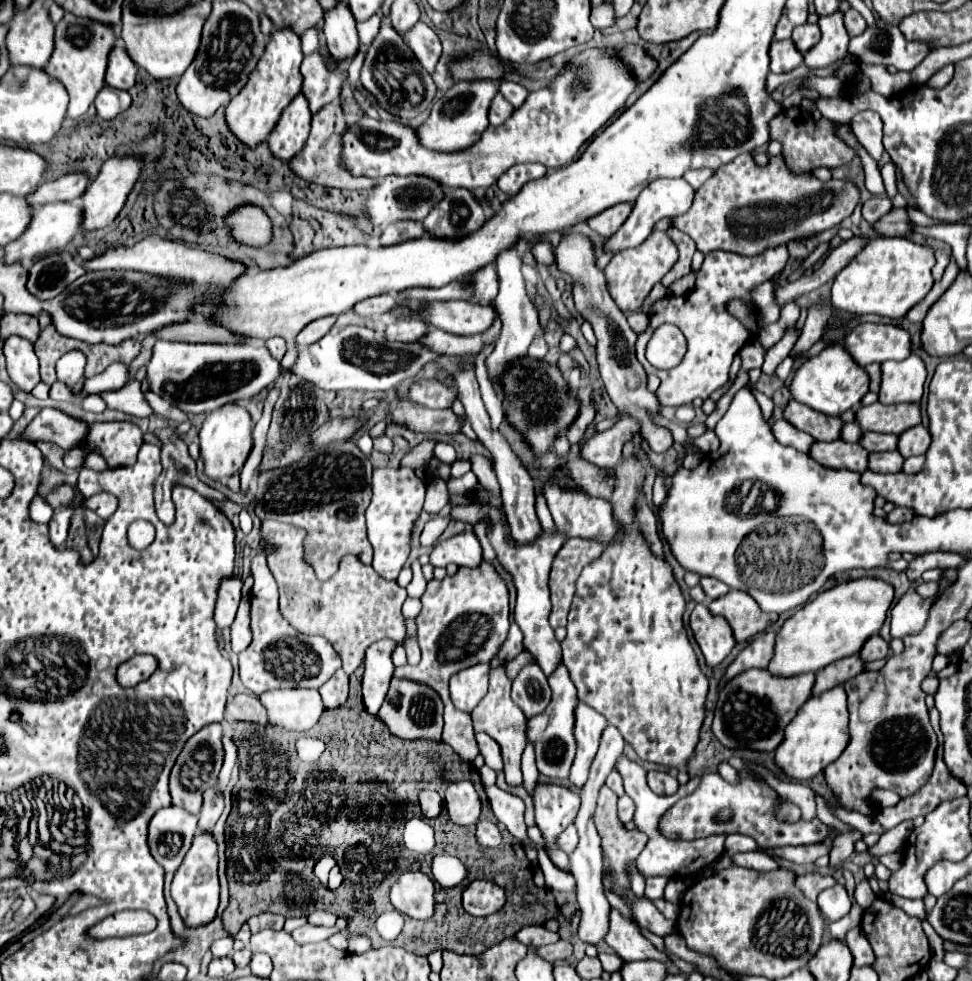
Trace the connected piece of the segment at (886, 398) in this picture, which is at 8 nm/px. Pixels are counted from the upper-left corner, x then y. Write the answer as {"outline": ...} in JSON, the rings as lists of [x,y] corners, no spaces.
{"outline":[[[916,354],[900,362],[884,362],[880,402],[882,404],[920,402],[926,374],[928,374],[926,366],[922,358]]]}

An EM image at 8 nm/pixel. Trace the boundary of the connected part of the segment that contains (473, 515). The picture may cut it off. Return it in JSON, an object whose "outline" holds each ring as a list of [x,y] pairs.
{"outline":[[[472,500],[470,506],[454,506],[452,508],[452,518],[464,520],[468,524],[478,522],[480,518],[488,516],[492,520],[492,530],[490,530],[490,542],[496,550],[498,560],[502,562],[502,566],[512,574],[516,590],[518,590],[518,598],[516,598],[516,610],[514,610],[514,620],[520,626],[522,634],[524,634],[524,650],[530,652],[536,658],[536,664],[542,668],[542,672],[546,676],[552,676],[554,670],[562,664],[560,658],[560,642],[554,636],[552,626],[548,624],[548,610],[550,606],[550,598],[548,598],[548,574],[550,574],[550,566],[552,560],[556,556],[556,552],[562,548],[562,544],[566,542],[566,536],[560,536],[560,532],[556,532],[554,536],[550,534],[542,534],[536,544],[528,544],[528,546],[508,546],[504,536],[508,532],[508,526],[504,524],[504,512],[486,506],[480,500]]]}

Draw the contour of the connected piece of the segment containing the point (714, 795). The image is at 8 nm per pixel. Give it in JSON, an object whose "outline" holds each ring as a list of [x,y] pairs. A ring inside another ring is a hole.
{"outline":[[[738,772],[740,782],[738,784],[728,784],[720,774],[702,774],[702,780],[694,794],[680,798],[662,818],[660,818],[660,832],[666,838],[676,838],[676,840],[698,840],[698,838],[708,838],[712,834],[746,834],[756,840],[760,848],[778,848],[778,846],[796,846],[796,844],[816,844],[824,842],[832,834],[836,834],[836,828],[826,826],[818,818],[814,820],[804,820],[800,818],[798,822],[784,822],[776,816],[778,808],[778,794],[760,778],[754,778],[750,772]],[[722,808],[730,808],[734,812],[732,822],[728,824],[716,824],[714,814]]]}

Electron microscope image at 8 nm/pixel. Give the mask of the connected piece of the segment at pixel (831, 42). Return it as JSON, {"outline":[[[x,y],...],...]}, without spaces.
{"outline":[[[836,12],[832,16],[822,16],[818,20],[822,38],[820,42],[810,48],[804,54],[804,64],[808,68],[826,68],[842,58],[846,58],[846,50],[848,50],[848,34],[844,30],[844,22],[842,22],[842,12]]]}

